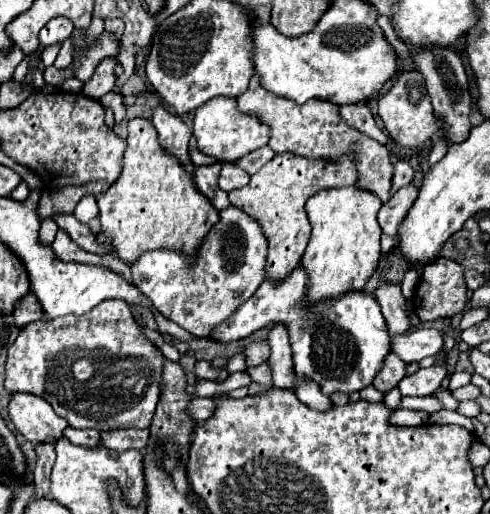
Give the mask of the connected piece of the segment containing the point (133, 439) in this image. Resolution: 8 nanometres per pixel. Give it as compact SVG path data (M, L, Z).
M120 430L120 432L106 432L104 434L104 446L116 452L126 450L144 450L150 440L150 430Z

